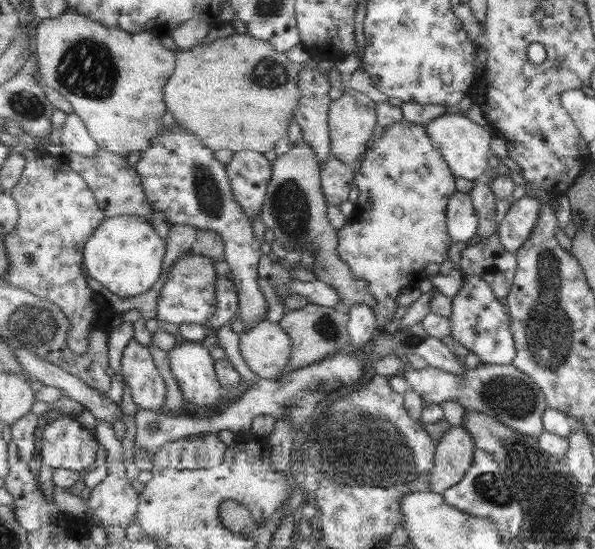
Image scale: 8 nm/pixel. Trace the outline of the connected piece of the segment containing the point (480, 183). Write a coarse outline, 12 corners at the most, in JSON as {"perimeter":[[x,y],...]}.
{"perimeter":[[482,178],[468,196],[477,217],[475,244],[496,232],[495,197]]}

